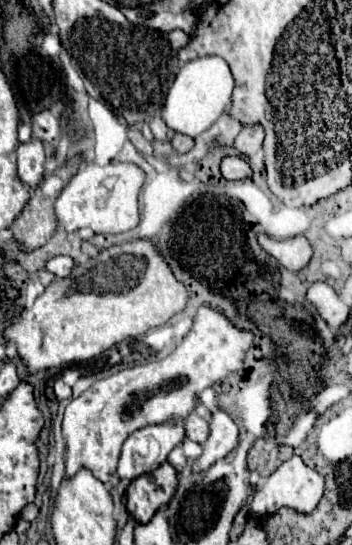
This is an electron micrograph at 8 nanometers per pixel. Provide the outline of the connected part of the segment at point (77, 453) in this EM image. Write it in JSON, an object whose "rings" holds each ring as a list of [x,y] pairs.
{"rings":[[[202,306],[190,334],[170,356],[146,366],[124,368],[94,382],[64,410],[62,436],[66,440],[66,474],[74,474],[78,466],[86,466],[100,482],[112,480],[124,440],[144,426],[184,420],[194,410],[200,390],[242,368],[252,338],[250,332],[238,330],[220,312]]]}

